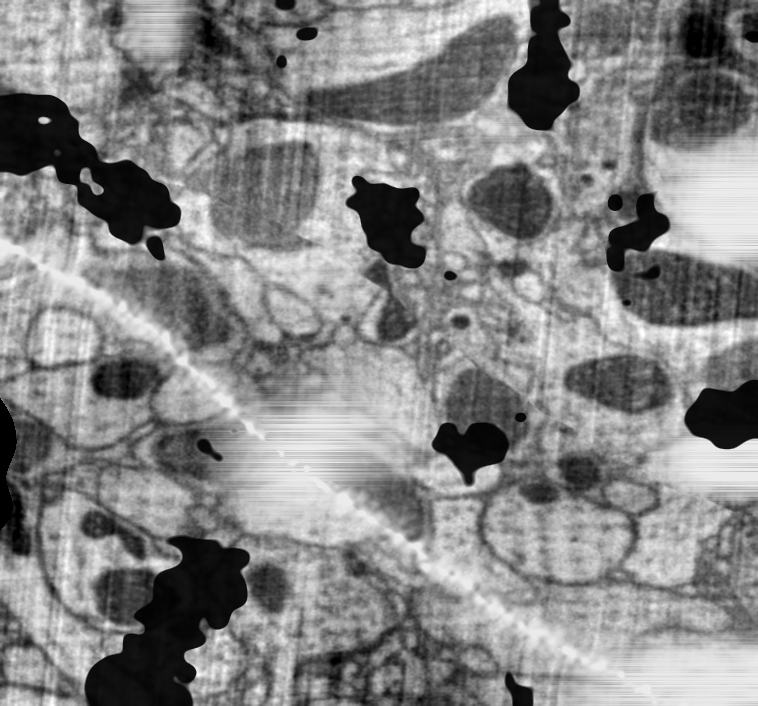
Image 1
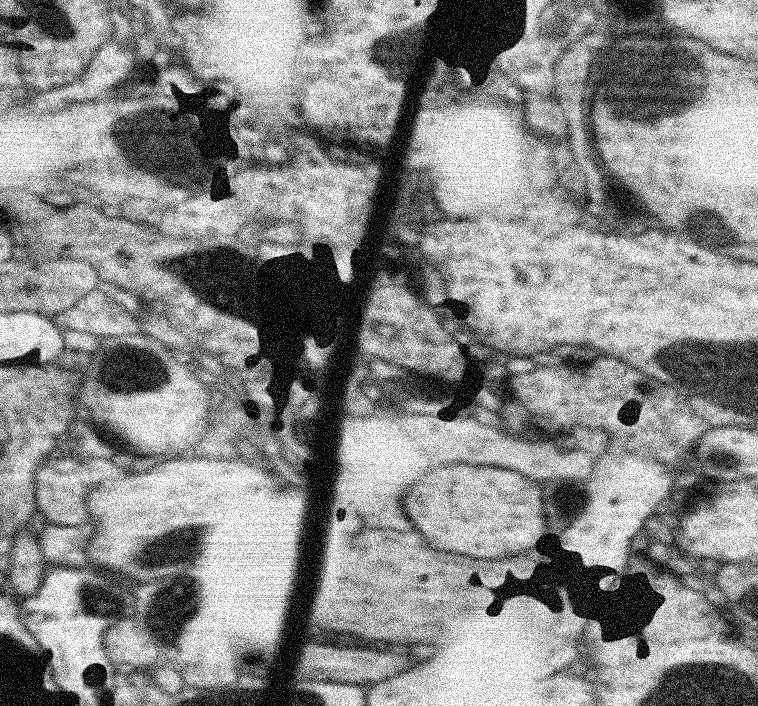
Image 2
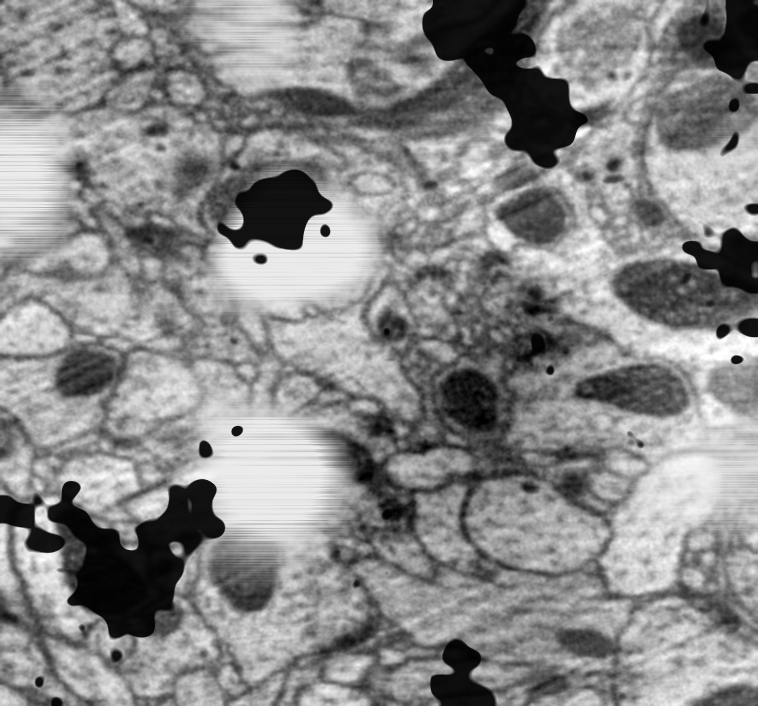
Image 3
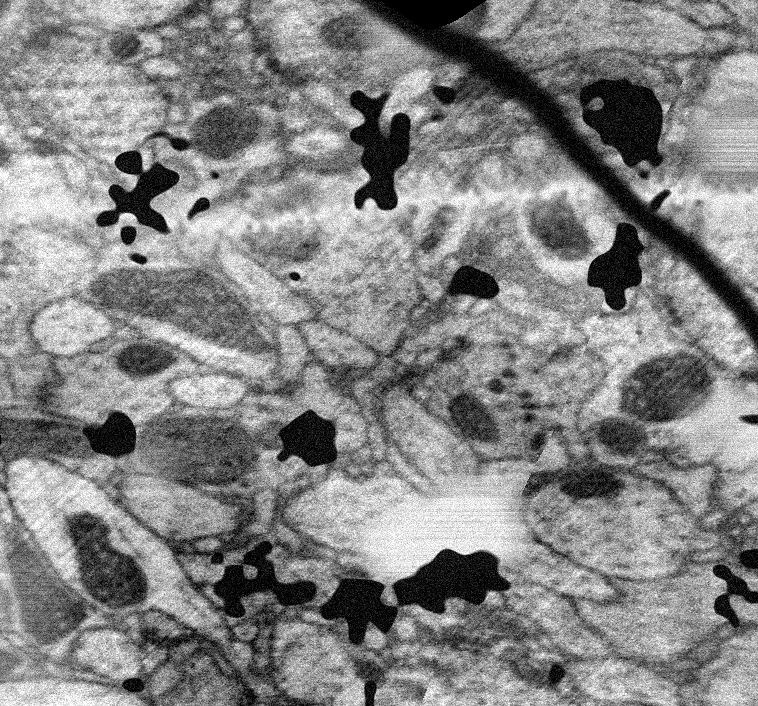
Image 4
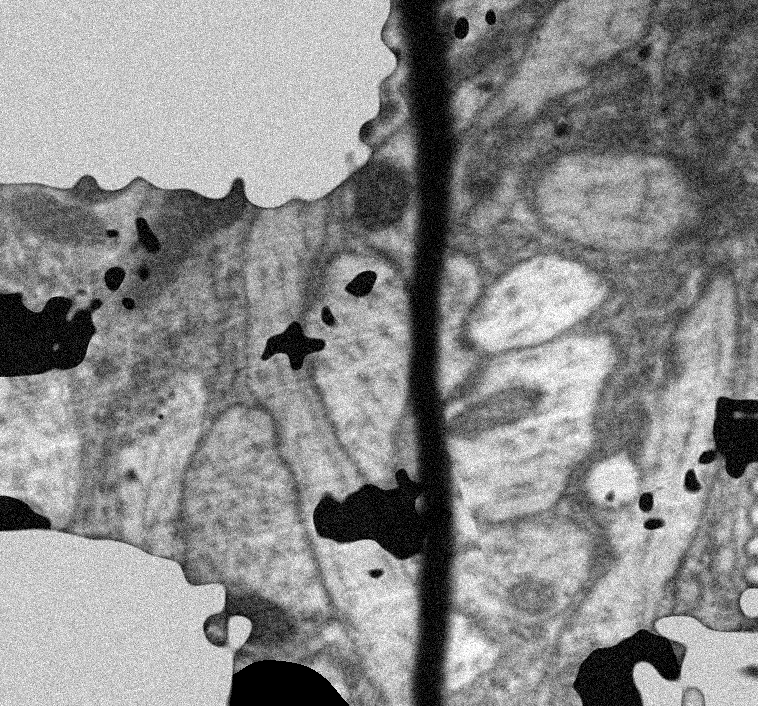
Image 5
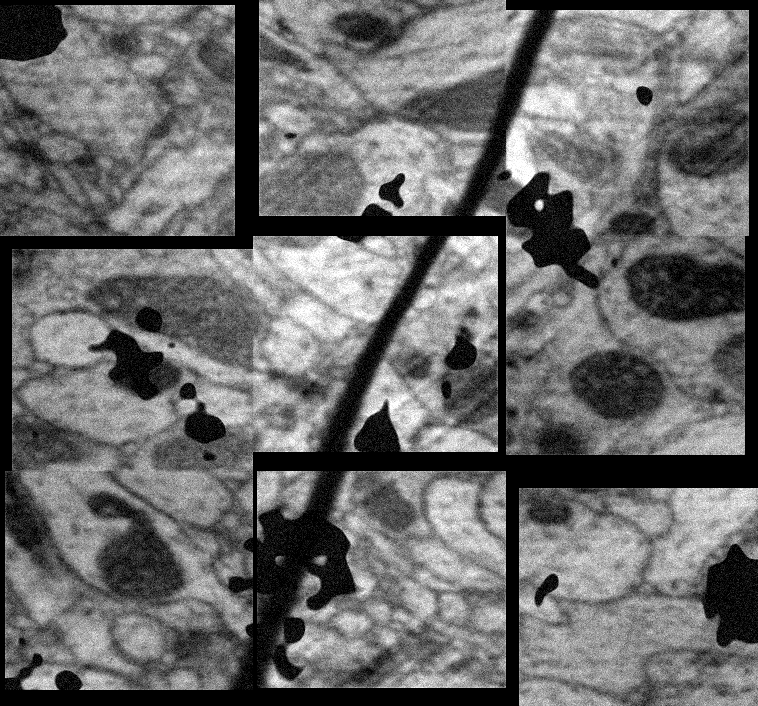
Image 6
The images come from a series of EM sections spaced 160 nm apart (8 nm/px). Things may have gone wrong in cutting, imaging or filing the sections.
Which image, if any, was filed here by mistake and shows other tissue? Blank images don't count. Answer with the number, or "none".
5

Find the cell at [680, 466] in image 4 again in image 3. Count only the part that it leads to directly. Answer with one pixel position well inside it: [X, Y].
[605, 485]

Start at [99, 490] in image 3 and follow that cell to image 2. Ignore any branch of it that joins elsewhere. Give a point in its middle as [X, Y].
[62, 485]

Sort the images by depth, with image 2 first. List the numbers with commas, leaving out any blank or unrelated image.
2, 3, 1, 6, 4

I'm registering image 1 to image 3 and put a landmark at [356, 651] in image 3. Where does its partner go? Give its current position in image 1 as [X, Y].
[377, 664]

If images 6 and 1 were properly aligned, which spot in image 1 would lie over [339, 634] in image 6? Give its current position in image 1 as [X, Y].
[384, 678]

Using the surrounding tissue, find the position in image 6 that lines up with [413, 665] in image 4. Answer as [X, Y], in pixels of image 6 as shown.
[390, 629]

